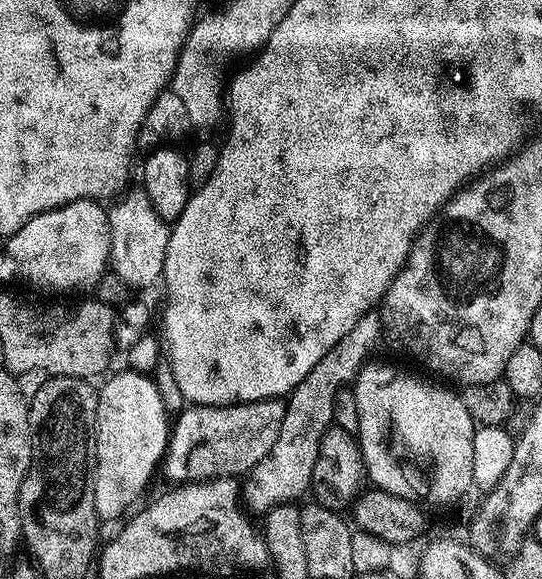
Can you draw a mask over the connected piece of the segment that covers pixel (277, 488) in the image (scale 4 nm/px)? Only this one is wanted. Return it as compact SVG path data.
M377 309L370 311L357 321L353 329L309 371L304 381L299 382L291 391L285 401L285 418L281 433L277 433L277 441L273 441L273 449L249 472L246 480L248 483L245 483L241 491L252 512L266 513L279 503L299 501L303 494L307 495L311 491L311 478L320 455L322 439L334 424L336 399L361 374L369 361L367 359L377 345L382 344L384 335L382 312Z

